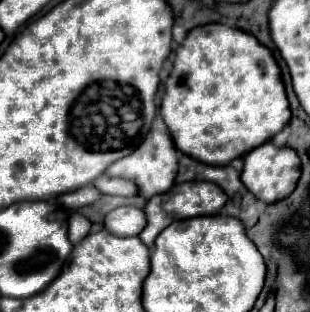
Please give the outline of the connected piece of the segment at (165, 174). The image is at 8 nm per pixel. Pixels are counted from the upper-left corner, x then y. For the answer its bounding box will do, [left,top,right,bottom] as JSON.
[107,128,177,200]

